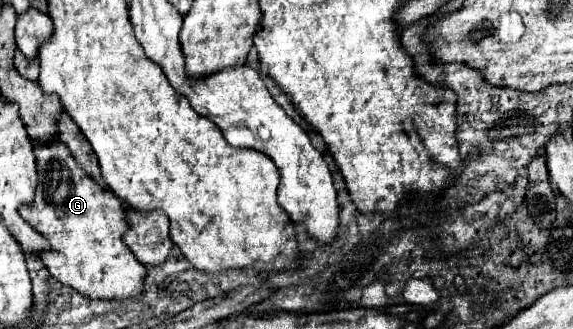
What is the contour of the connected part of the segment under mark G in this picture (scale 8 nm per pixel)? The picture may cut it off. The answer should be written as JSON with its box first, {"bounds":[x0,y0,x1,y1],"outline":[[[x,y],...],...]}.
{"bounds":[19,141,147,299],"outline":[[[61,141],[51,145],[35,143],[35,155],[39,185],[33,203],[25,203],[19,213],[51,243],[51,251],[41,253],[41,261],[51,277],[87,299],[141,299],[147,267],[135,259],[123,241],[129,223],[121,199],[95,185],[93,179],[77,167]]]}

